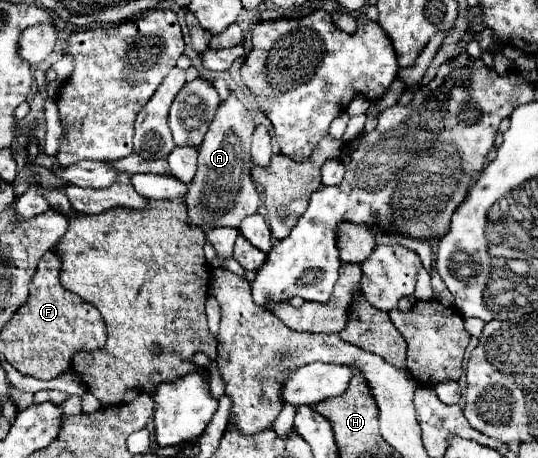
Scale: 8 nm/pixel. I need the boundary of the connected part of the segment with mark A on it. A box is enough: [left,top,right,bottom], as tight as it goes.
[187,91,261,229]

